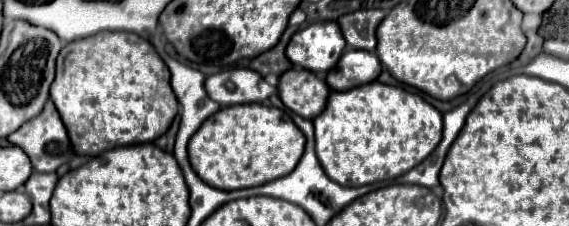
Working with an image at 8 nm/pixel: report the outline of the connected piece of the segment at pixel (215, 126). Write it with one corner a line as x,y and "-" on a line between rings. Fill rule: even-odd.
247,103
221,107
189,139
193,171
211,187
233,191
265,185
289,175
305,149
305,137
291,117
272,105

